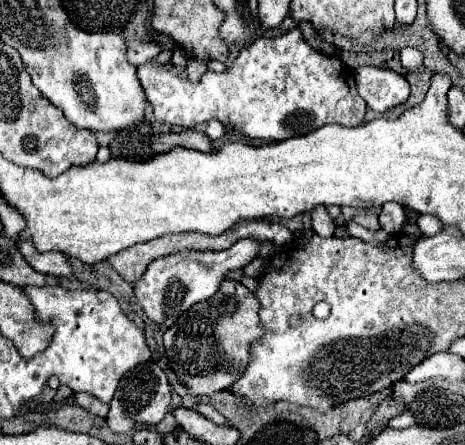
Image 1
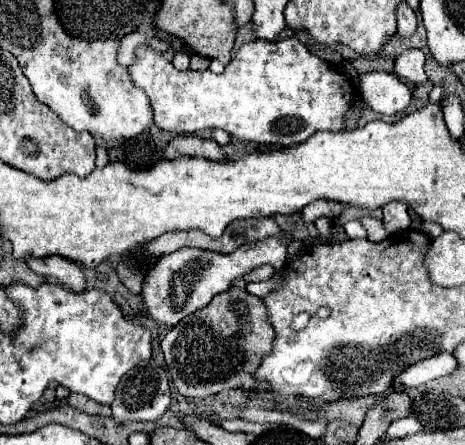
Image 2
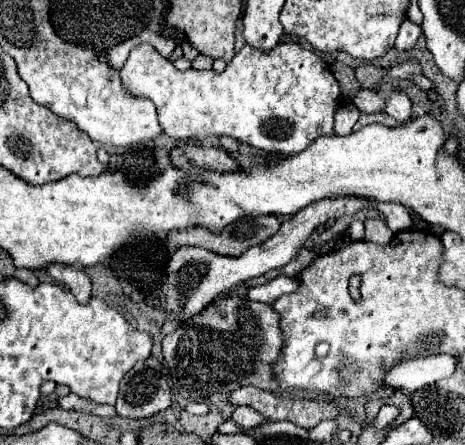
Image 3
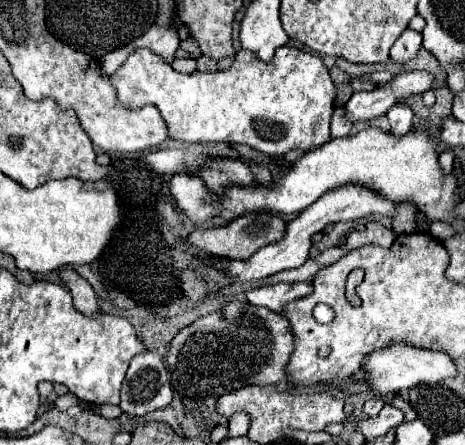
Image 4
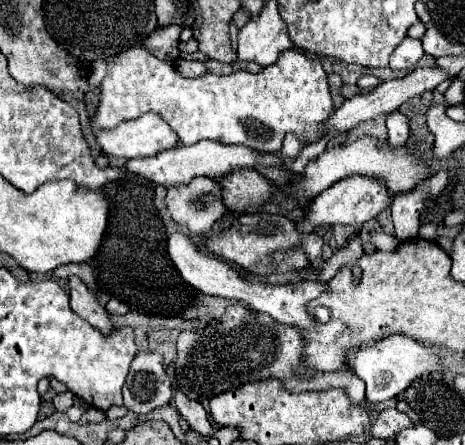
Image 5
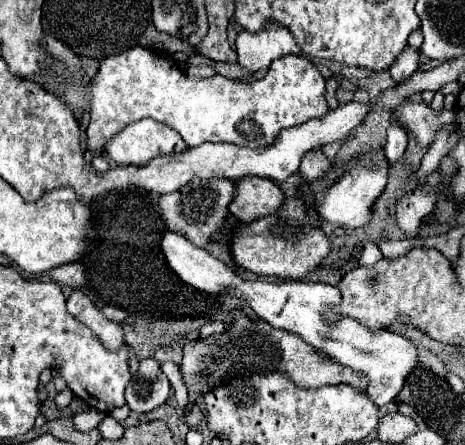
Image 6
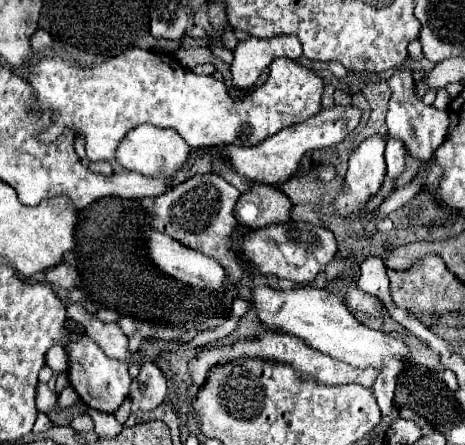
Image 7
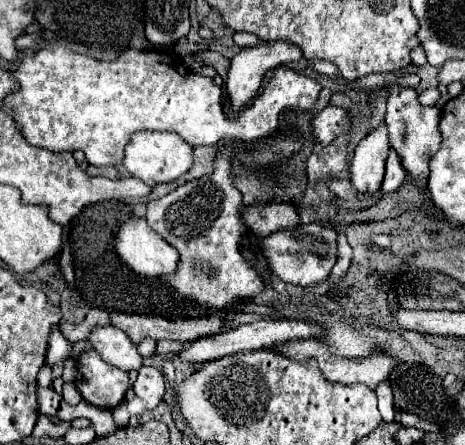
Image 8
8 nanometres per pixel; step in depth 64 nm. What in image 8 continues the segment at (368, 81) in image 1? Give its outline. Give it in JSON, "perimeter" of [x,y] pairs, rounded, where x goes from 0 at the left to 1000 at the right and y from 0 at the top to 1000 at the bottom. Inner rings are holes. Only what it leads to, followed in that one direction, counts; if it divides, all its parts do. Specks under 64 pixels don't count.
{"perimeter":[[[839,337],[834,364],[830,364],[830,396],[826,396],[826,413],[822,413],[822,436],[834,440],[834,436],[856,431],[869,400],[873,400],[873,391],[869,391],[869,378],[860,369],[860,355],[847,337]]]}

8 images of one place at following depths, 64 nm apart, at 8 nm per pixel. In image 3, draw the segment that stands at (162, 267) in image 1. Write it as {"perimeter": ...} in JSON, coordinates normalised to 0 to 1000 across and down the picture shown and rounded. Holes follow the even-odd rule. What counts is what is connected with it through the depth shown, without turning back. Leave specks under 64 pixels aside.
{"perimeter":[[[714,440],[705,449],[688,449],[680,458],[667,458],[654,472],[645,472],[637,485],[628,485],[624,494],[615,494],[606,503],[606,512],[602,512],[602,521],[594,530],[585,530],[568,548],[555,548],[555,553],[529,562],[512,580],[469,575],[469,571],[456,571],[452,562],[439,562],[439,557],[409,557],[409,553],[383,557],[366,575],[361,598],[357,598],[361,634],[344,652],[327,656],[327,670],[340,683],[348,683],[348,692],[361,697],[370,715],[400,719],[400,715],[426,706],[434,692],[443,692],[465,670],[465,661],[473,661],[473,656],[482,656],[482,652],[490,652],[499,643],[525,638],[538,625],[568,620],[572,611],[594,607],[594,602],[606,602],[619,589],[637,584],[641,571],[645,571],[645,562],[658,553],[658,539],[671,530],[671,521],[684,508],[705,503],[705,494],[727,494],[735,485],[761,485],[766,476],[778,476],[778,472],[791,472],[791,467],[804,467],[804,472],[822,476],[830,485],[830,503],[834,503],[834,512],[843,521],[877,517],[882,503],[886,503],[882,476],[865,458],[847,458],[847,454],[796,454],[796,449],[783,449],[774,440]]]}

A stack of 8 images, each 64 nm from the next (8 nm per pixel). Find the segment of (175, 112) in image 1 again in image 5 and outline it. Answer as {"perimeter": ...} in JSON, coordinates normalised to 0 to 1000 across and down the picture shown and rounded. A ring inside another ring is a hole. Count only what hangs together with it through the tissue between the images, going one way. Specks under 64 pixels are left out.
{"perimeter":[[[288,103],[232,139],[228,175],[215,184],[215,229],[198,270],[198,288],[249,288],[249,279],[305,261],[310,252],[344,256],[357,279],[383,301],[396,328],[413,328],[430,315],[465,315],[482,324],[520,324],[559,342],[594,342],[606,328],[615,297],[632,297],[654,315],[680,319],[688,310],[692,274],[714,256],[714,225],[692,144],[645,112],[606,117],[585,148],[568,153],[555,166],[503,162],[490,171],[439,166],[430,175],[396,175],[366,139],[335,130],[305,103]]]}

